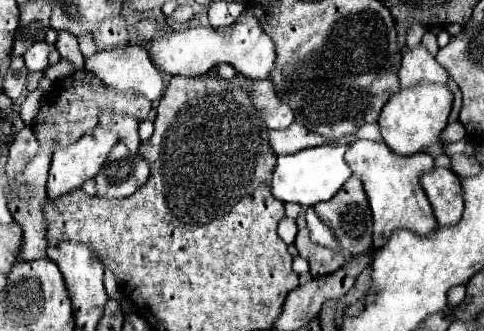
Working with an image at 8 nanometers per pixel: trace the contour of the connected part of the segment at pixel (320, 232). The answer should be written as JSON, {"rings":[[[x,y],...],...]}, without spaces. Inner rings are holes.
{"rings":[[[311,207],[307,209],[307,227],[309,227],[309,231],[311,231],[311,241],[313,241],[313,243],[325,245],[325,247],[329,247],[329,249],[335,249],[337,253],[341,253],[341,255],[345,257],[345,265],[347,265],[351,253],[345,253],[345,251],[337,245],[337,239],[333,237],[331,229],[319,221],[319,217],[315,215],[315,211],[313,211]]]}

